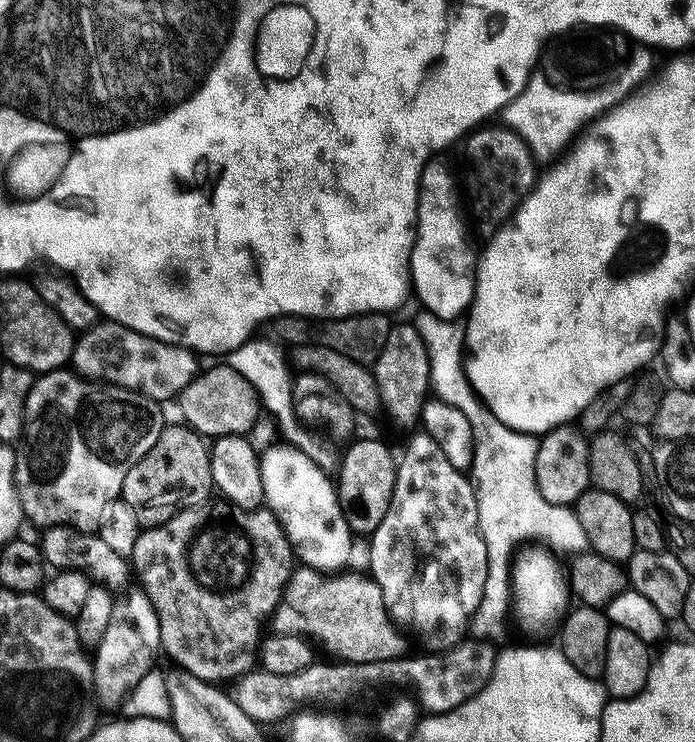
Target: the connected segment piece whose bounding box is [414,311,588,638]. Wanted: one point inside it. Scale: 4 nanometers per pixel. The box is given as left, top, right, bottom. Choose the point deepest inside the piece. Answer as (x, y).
(510, 507)

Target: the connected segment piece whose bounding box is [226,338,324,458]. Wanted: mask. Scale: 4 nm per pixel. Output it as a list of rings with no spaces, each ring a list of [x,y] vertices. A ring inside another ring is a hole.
[[[259,338],[248,340],[242,346],[238,346],[234,351],[228,353],[226,363],[238,374],[242,374],[242,378],[246,378],[246,382],[258,397],[263,411],[265,408],[270,415],[280,419],[280,428],[284,431],[283,439],[300,448],[307,456],[320,458],[324,452],[323,446],[304,429],[307,427],[301,423],[296,414],[294,395],[292,396],[292,376],[288,373],[289,361],[286,359],[285,352],[283,354],[279,346],[275,344],[277,341],[272,340],[259,340]]]

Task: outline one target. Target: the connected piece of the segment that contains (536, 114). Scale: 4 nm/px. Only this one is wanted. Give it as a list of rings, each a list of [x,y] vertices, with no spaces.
[[[640,46],[635,50],[637,52],[632,57],[630,57],[631,55],[627,57],[626,63],[619,69],[615,79],[591,90],[562,88],[558,84],[549,82],[543,75],[533,75],[529,79],[528,85],[504,107],[502,113],[503,127],[510,128],[519,134],[526,141],[528,147],[532,149],[532,154],[537,161],[555,161],[573,143],[574,137],[585,125],[595,121],[597,116],[619,104],[621,100],[631,96],[653,75],[653,49]]]

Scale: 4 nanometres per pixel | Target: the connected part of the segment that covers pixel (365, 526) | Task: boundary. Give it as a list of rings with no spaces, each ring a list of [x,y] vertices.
[[[362,438],[352,443],[343,454],[334,487],[343,518],[353,535],[370,536],[382,522],[396,487],[396,465],[395,455],[392,456],[382,441],[374,438]]]

